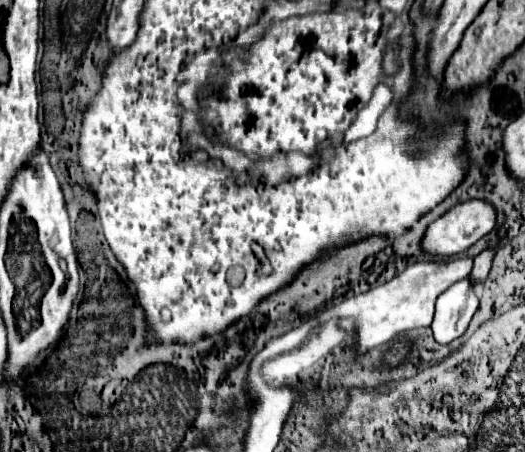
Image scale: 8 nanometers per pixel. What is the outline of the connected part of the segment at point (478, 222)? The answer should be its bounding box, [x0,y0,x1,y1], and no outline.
[423,200,497,256]

